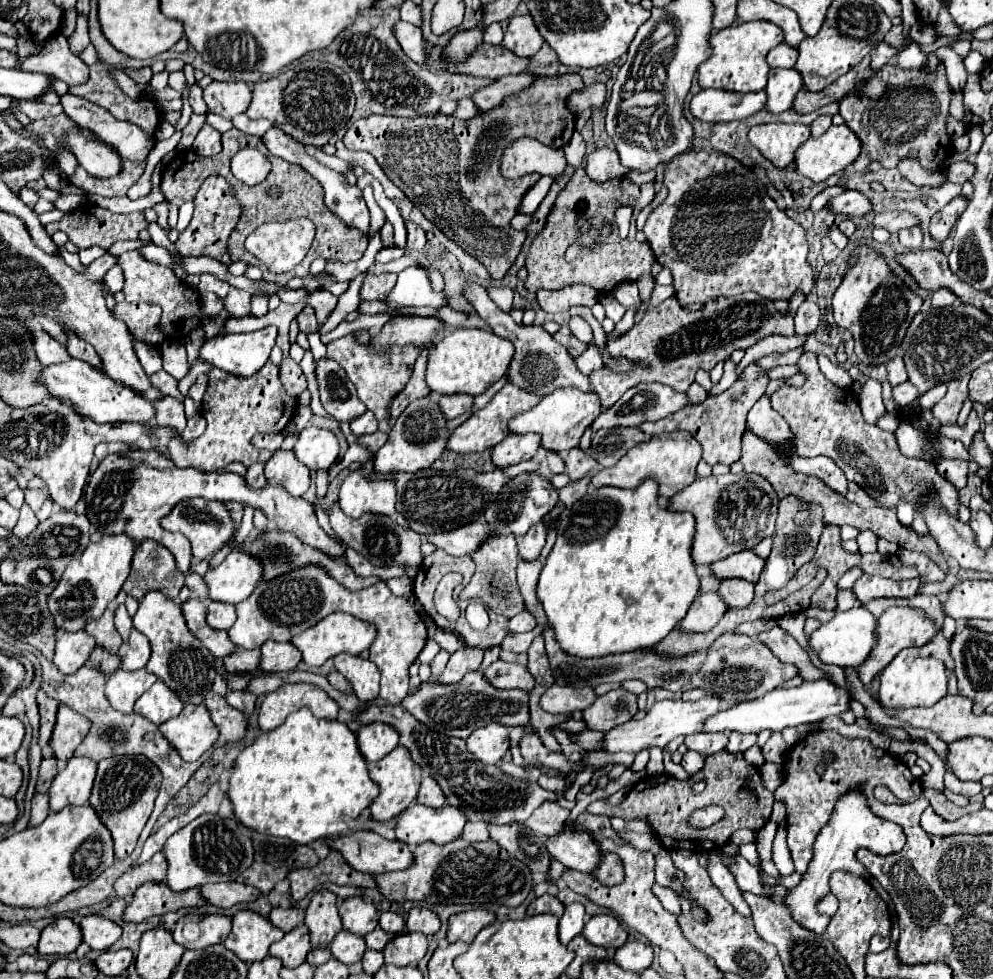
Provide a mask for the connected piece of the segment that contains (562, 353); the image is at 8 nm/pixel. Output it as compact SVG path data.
M465 283L463 287L463 297L473 305L473 309L479 313L479 317L491 327L491 331L503 339L509 339L515 345L515 355L511 359L511 365L507 369L507 381L517 385L519 389L525 389L529 393L535 393L539 397L551 395L555 389L561 387L577 387L583 393L595 393L593 385L587 375L583 375L575 361L569 357L567 349L557 343L547 331L543 331L537 325L517 325L509 313L501 311L487 295L485 287L479 283Z

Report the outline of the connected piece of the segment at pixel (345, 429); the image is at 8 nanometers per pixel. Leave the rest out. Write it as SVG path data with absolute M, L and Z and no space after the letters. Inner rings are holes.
M341 423L341 425L339 425L339 429L341 429L341 433L343 433L343 435L345 435L345 439L347 439L349 449L347 449L347 453L345 453L342 458L337 460L337 463L334 463L329 468L329 484L341 470L347 467L347 465L351 465L351 463L367 463L367 461L369 461L367 457L371 457L371 453L369 453L363 445L359 445L359 443L357 443L357 437L353 435L353 431L349 429L349 425L347 425L347 423Z

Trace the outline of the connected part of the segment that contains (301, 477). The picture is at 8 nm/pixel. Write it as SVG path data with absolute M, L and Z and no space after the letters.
M275 451L265 465L265 479L269 485L281 485L293 497L309 489L309 469L295 461L293 451Z

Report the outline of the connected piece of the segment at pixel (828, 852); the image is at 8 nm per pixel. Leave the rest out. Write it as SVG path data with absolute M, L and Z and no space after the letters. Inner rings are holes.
M853 787L839 797L829 823L819 831L819 835L813 843L813 859L809 861L809 867L803 873L801 883L787 891L787 895L783 897L783 905L789 909L795 923L799 923L801 927L805 927L813 933L823 933L829 923L829 917L821 915L817 911L817 903L829 893L829 875L835 869L843 869L843 871L849 871L855 875L869 877L865 867L855 857L857 849L863 847L877 855L891 855L891 853L897 853L899 849L903 849L903 845L905 845L903 829L891 821L885 821L885 819L873 815L861 789Z

